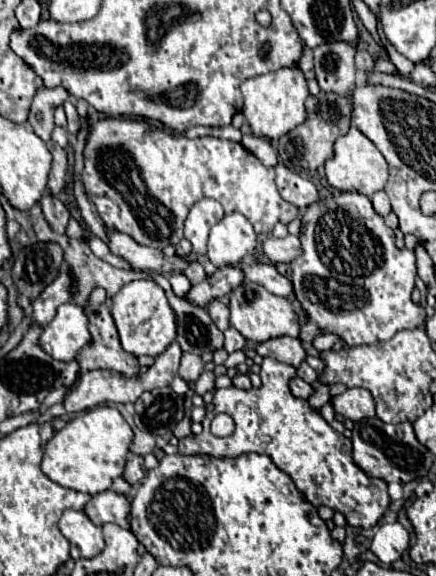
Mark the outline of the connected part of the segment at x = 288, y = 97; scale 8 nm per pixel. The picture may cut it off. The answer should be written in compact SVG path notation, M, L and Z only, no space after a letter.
M282 67L278 71L270 71L270 73L246 79L242 83L242 95L244 95L242 115L246 117L256 137L266 137L270 141L276 141L306 119L304 103L310 93L300 67Z

